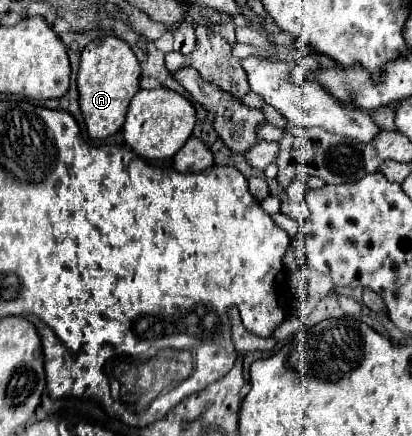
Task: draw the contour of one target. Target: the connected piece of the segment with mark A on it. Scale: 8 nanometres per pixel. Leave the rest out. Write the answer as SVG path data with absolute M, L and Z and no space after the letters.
M103 36L87 44L81 52L81 66L77 74L77 88L79 88L79 106L85 118L87 134L91 138L107 138L123 128L125 112L133 94L139 92L139 78L141 66L135 58L131 46L117 38L117 36Z

